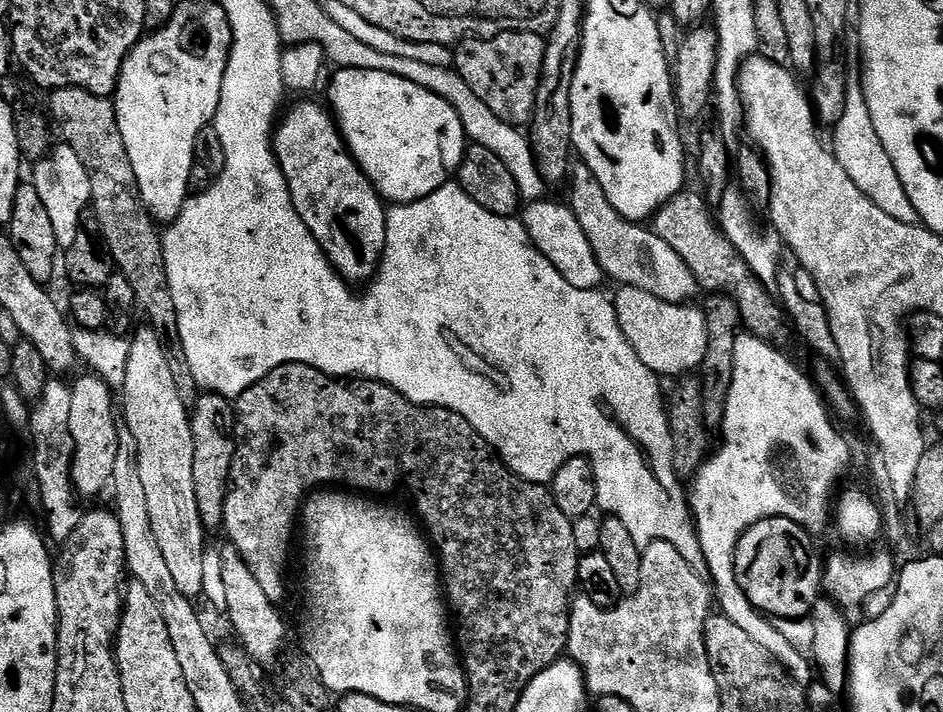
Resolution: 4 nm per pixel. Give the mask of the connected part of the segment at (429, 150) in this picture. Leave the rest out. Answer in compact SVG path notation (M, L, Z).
M341 68L335 74L337 76L328 88L327 103L340 126L348 151L352 153L356 165L366 174L381 200L392 206L413 204L416 200L434 194L434 190L449 183L459 173L466 137L462 118L458 118L454 106L450 106L446 98L438 98L438 94L422 90L422 86L406 82L406 78L398 78L394 74L378 70Z

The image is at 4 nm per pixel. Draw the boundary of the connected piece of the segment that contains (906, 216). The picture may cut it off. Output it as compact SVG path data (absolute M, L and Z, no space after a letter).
M859 67L848 69L846 78L846 110L842 118L834 126L836 132L830 139L830 147L836 153L838 162L846 174L850 174L850 182L883 210L890 218L898 218L898 222L920 224L920 216L914 210L914 202L906 194L902 186L902 178L898 178L898 170L894 170L894 162L890 162L890 154L886 154L886 146L882 146L882 138L878 138L878 130L874 130L874 122L870 118L870 110L864 97L864 81Z

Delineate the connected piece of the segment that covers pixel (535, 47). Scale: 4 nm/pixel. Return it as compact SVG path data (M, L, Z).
M503 32L487 38L469 38L454 48L456 73L494 110L502 122L517 126L532 123L532 111L540 85L546 40L539 32Z

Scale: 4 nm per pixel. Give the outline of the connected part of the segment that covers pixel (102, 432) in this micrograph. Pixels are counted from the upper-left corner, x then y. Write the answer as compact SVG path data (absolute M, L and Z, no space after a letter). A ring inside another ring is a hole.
M94 374L82 376L73 381L70 432L74 438L74 456L72 466L72 485L82 497L96 496L112 483L114 458L118 458L120 445L120 426L118 416L114 414L113 391L101 377Z

